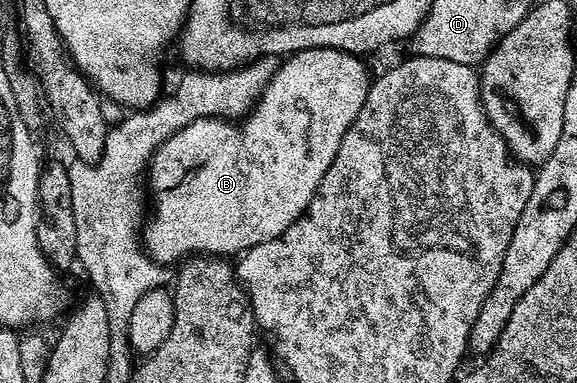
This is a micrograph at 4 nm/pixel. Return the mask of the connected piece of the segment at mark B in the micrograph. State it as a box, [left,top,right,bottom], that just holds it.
[141,48,372,266]

